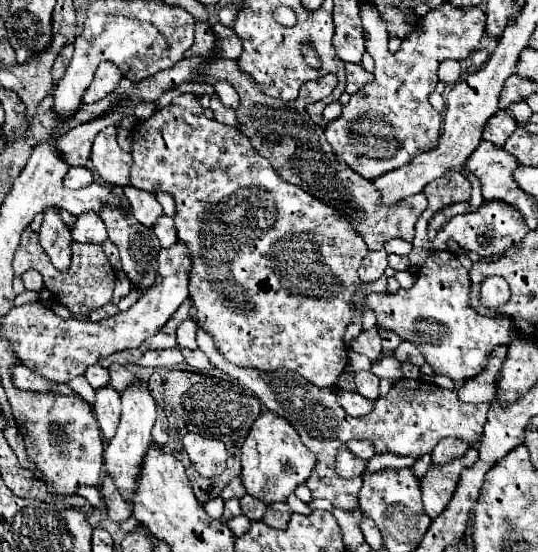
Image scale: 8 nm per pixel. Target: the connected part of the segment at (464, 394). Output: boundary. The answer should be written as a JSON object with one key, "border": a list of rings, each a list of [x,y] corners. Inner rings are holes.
{"border":[[[497,346],[489,356],[489,364],[485,368],[485,372],[481,372],[477,378],[473,378],[473,382],[465,382],[459,388],[459,400],[461,402],[471,402],[471,404],[479,404],[479,402],[491,402],[497,394],[497,376],[503,368],[503,360],[507,356],[508,346]]]}

